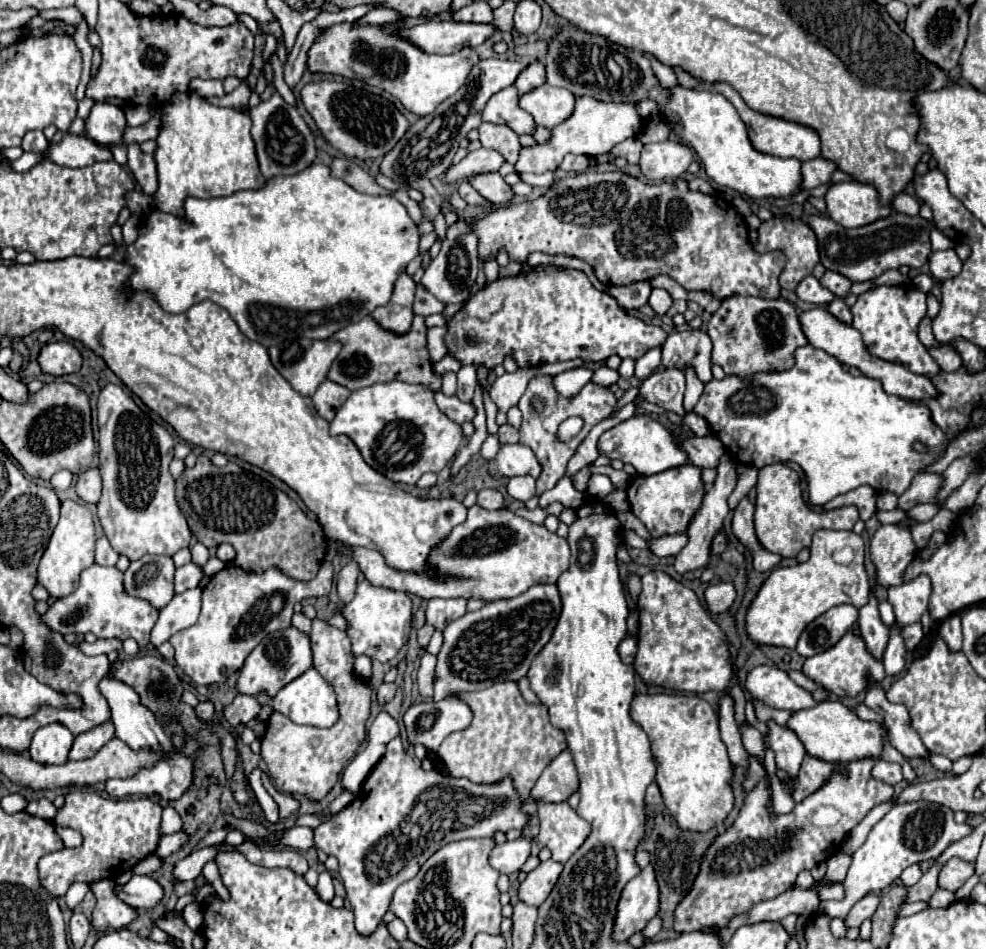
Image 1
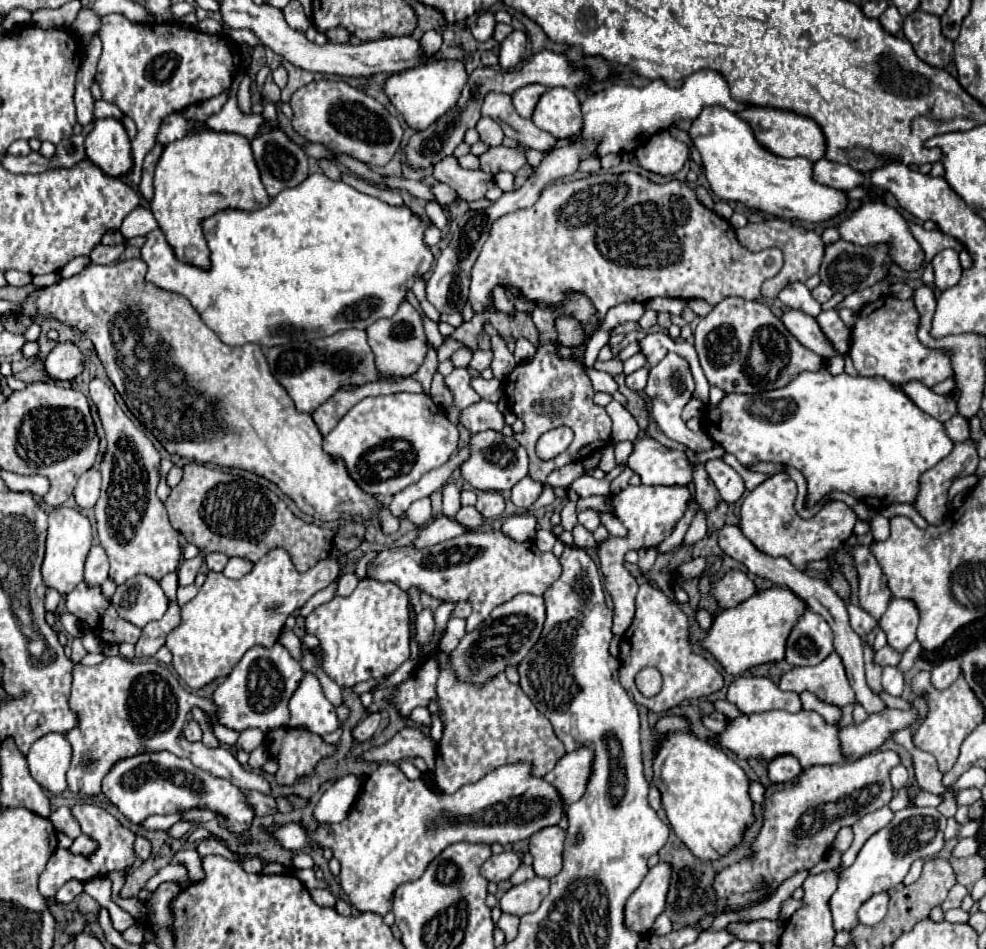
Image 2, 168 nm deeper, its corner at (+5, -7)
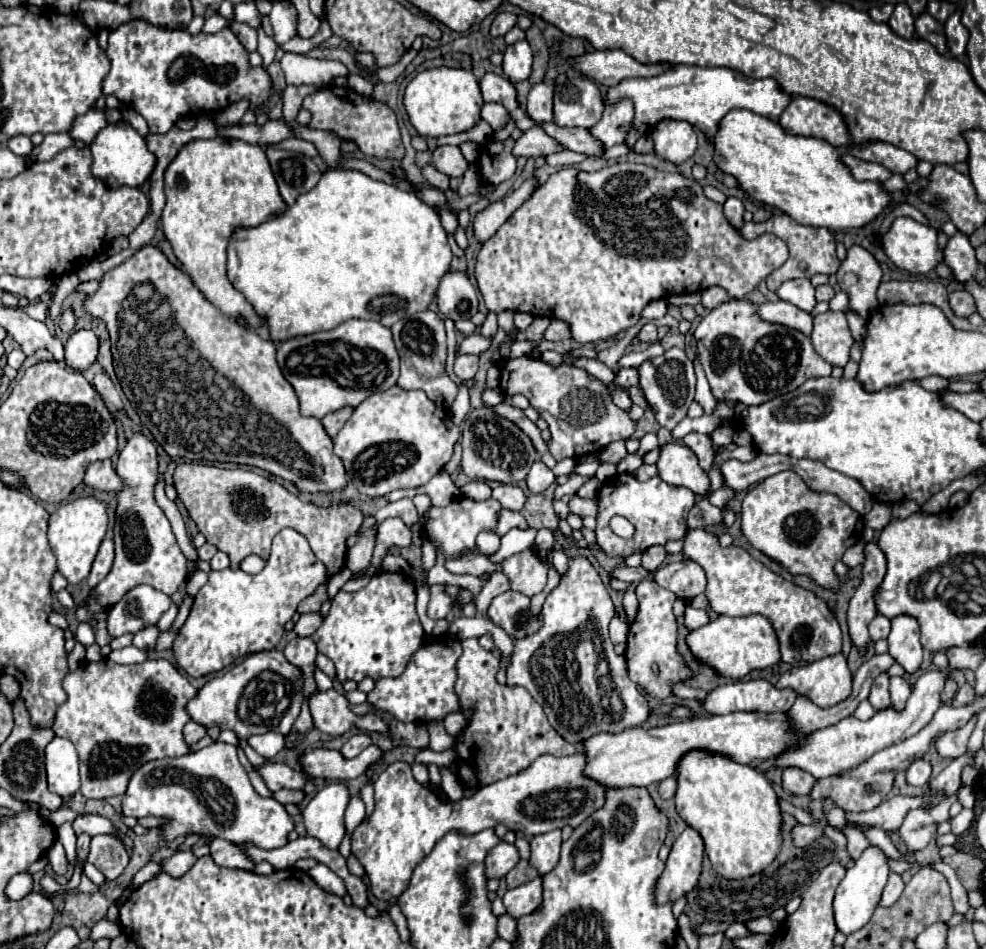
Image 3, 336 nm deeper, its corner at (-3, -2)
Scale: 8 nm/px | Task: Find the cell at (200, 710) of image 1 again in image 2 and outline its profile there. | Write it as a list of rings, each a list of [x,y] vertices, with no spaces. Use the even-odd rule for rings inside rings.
[[[190,721],[186,725],[186,729],[184,729],[184,737],[188,741],[200,741],[202,739],[202,727],[200,727],[200,723],[198,721]]]

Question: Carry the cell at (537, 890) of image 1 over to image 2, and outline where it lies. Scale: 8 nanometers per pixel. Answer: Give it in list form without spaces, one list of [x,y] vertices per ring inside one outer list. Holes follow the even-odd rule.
[[[534,877],[530,881],[514,885],[500,899],[500,909],[504,913],[512,913],[518,917],[536,911],[540,907],[542,899],[548,895],[548,883],[550,883],[550,879],[546,879],[546,877]]]

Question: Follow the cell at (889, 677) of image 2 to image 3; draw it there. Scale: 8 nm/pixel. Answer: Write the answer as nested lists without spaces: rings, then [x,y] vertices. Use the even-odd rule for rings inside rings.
[[[890,678],[890,696],[892,696],[892,708],[894,710],[904,710],[906,700],[910,696],[910,686],[904,678]]]

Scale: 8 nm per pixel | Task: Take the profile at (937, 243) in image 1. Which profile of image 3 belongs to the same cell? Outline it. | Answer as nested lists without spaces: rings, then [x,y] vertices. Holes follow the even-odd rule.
[[[908,216],[896,218],[888,234],[880,238],[880,244],[898,268],[912,274],[926,274],[944,258],[938,246],[938,230]]]

